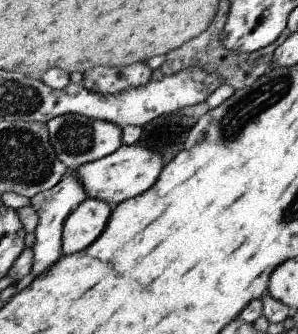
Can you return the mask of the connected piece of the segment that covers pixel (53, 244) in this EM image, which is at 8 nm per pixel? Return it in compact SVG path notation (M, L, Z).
M68 168L61 176L61 179L51 188L44 192L39 192L29 198L29 206L36 212L38 222L34 228L35 241L32 246L33 263L30 268L30 274L34 278L40 276L49 266L52 266L57 258L62 254L61 249L61 232L64 219L75 209L81 201L86 198L85 190L82 183L76 176L76 171Z

